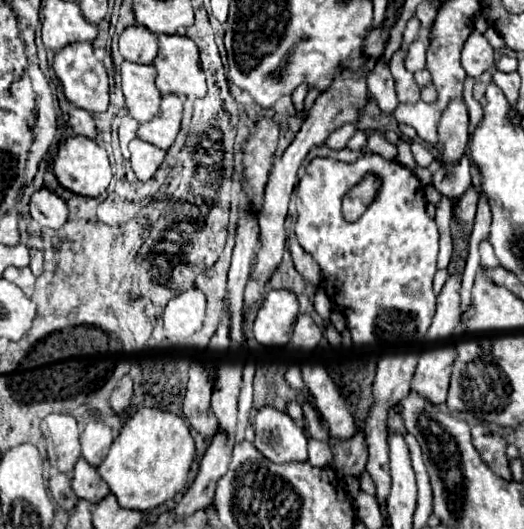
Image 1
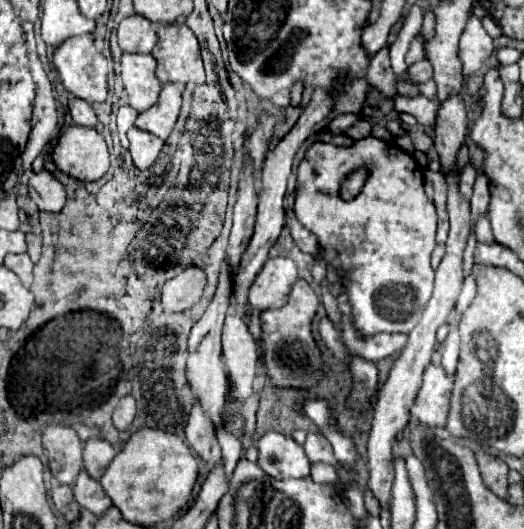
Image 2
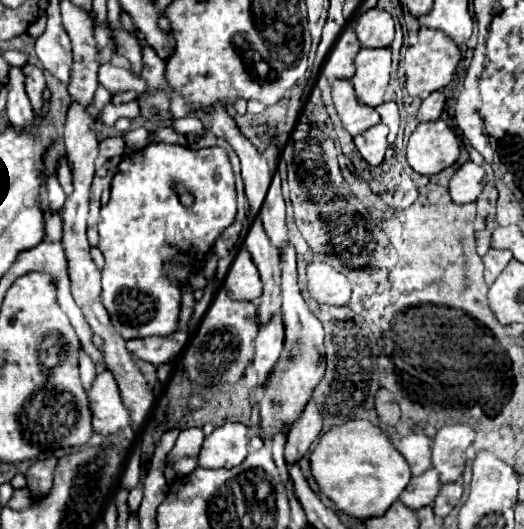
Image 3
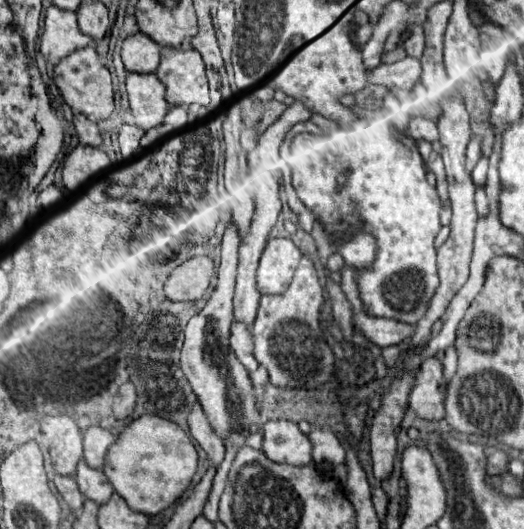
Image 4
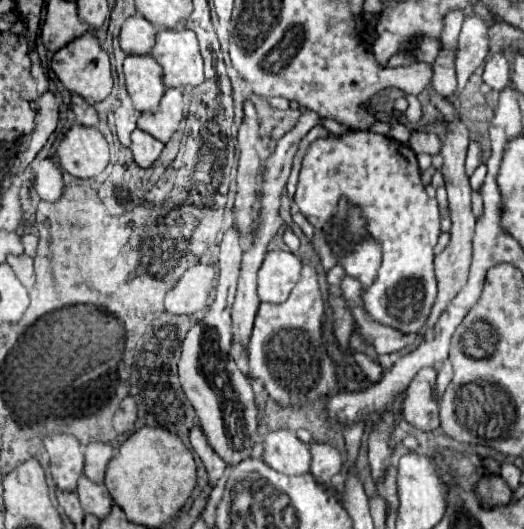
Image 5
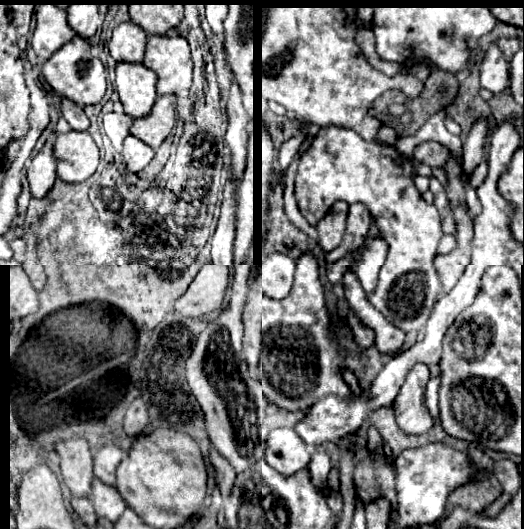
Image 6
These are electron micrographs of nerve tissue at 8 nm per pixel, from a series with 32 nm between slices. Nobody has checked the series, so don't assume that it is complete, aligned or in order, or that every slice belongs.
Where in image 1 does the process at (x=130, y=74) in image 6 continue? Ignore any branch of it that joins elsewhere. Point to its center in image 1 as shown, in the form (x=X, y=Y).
(x=142, y=98)

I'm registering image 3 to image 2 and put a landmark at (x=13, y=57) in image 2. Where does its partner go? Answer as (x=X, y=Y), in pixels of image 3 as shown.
(x=501, y=52)

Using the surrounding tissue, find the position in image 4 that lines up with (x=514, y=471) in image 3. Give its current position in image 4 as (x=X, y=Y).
(x=1, y=460)

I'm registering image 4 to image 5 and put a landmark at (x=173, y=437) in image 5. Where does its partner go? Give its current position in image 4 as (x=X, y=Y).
(x=173, y=425)

